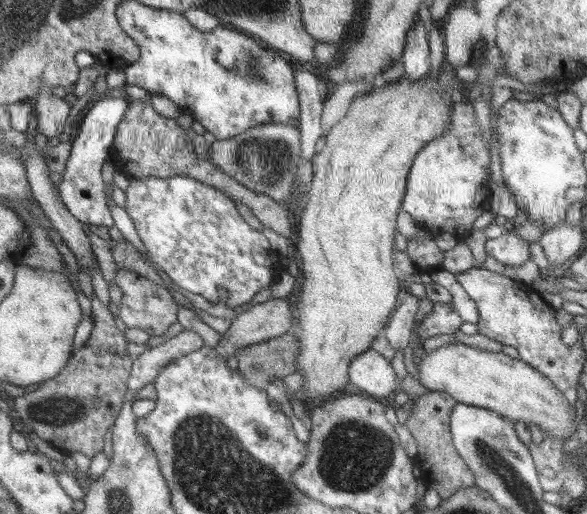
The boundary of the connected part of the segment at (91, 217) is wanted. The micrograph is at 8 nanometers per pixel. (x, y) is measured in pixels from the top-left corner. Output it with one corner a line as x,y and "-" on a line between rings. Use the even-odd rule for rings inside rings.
109,95
95,97
91,109
85,113
81,121
77,137
71,141
71,155
65,161
63,177
57,183
57,191
61,203
81,225
95,225
95,227
101,225
107,229
113,227
113,219
105,205
105,181
101,177
101,165
105,163
109,147
113,147
111,145
111,141
115,141
113,135
117,133
117,125
125,117
127,109
129,109
129,101
125,99
111,99

